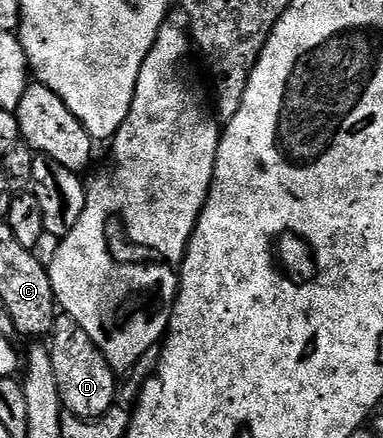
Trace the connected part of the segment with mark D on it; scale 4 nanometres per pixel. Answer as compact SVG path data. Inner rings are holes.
M58 313L51 331L51 364L53 382L57 385L57 394L66 411L80 418L101 418L118 401L118 375L110 368L103 352L96 347L87 332L68 315Z

